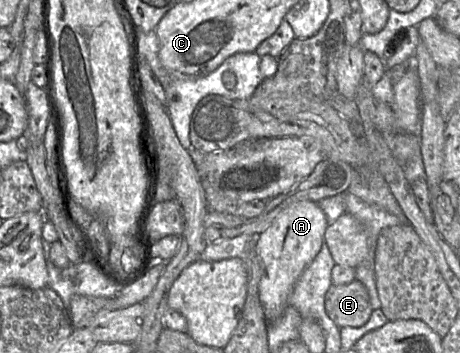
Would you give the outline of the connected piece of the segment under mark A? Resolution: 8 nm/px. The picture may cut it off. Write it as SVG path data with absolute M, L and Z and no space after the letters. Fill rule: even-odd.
M300 201L284 209L259 235L257 252L262 260L259 300L268 321L277 319L287 308L297 280L319 253L329 223L318 202Z

